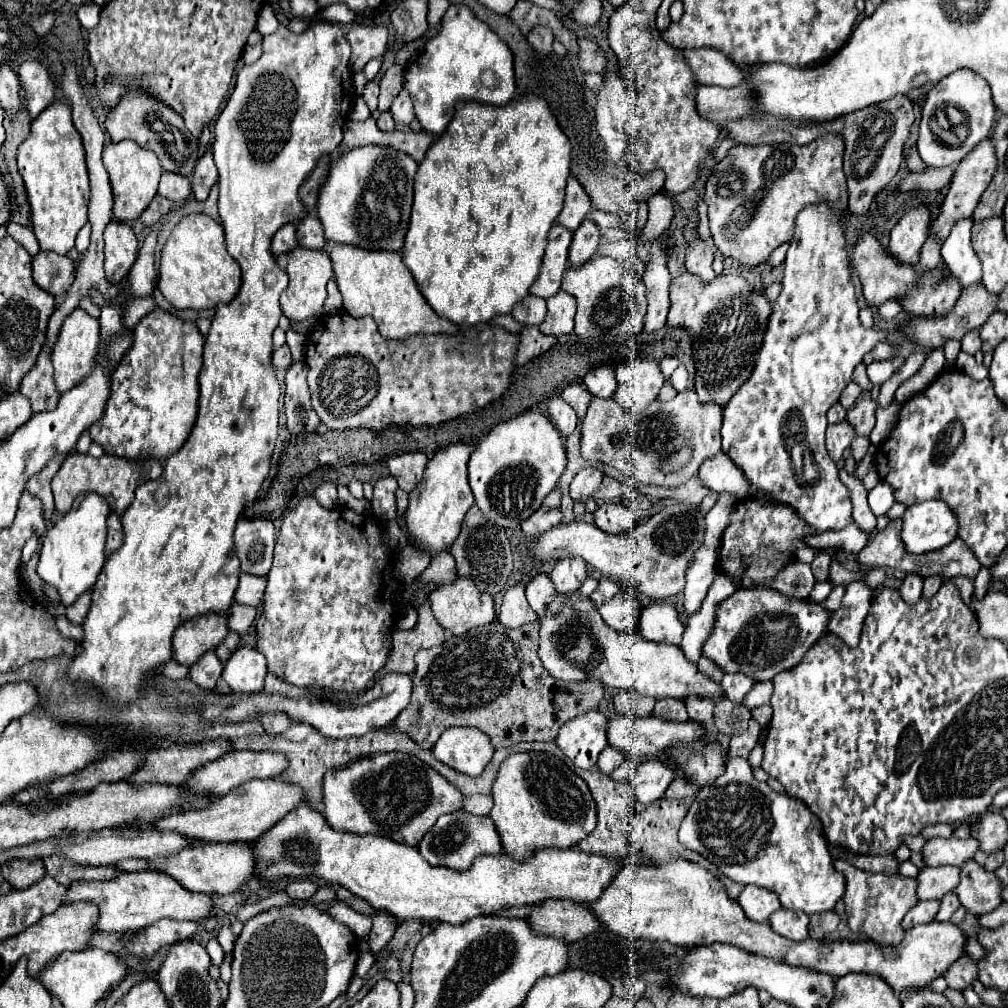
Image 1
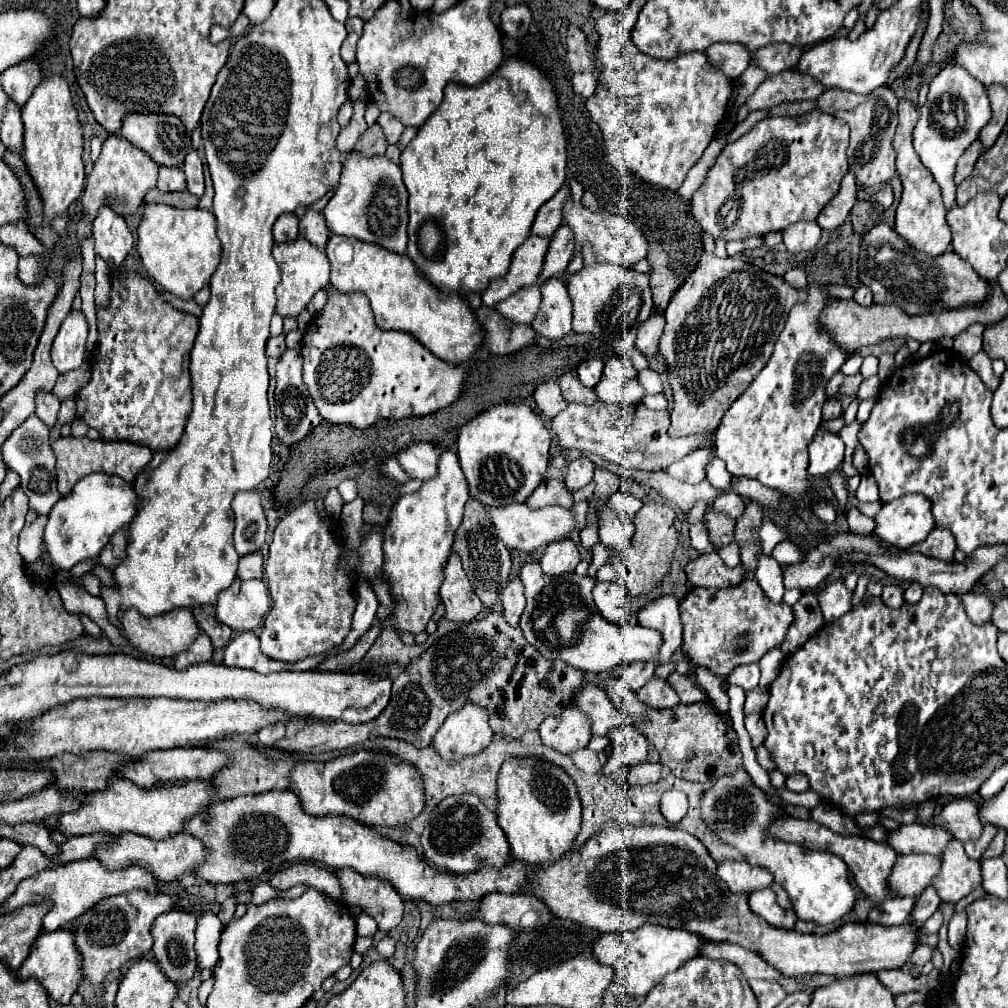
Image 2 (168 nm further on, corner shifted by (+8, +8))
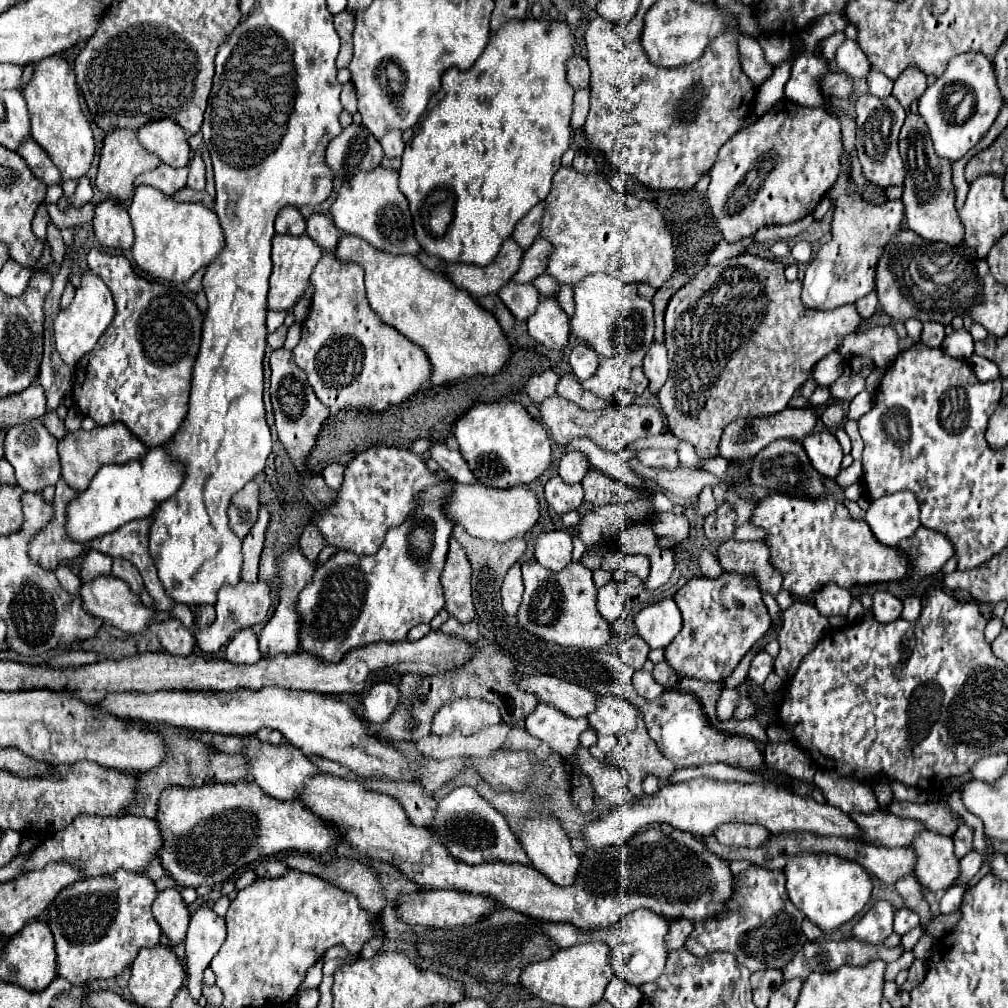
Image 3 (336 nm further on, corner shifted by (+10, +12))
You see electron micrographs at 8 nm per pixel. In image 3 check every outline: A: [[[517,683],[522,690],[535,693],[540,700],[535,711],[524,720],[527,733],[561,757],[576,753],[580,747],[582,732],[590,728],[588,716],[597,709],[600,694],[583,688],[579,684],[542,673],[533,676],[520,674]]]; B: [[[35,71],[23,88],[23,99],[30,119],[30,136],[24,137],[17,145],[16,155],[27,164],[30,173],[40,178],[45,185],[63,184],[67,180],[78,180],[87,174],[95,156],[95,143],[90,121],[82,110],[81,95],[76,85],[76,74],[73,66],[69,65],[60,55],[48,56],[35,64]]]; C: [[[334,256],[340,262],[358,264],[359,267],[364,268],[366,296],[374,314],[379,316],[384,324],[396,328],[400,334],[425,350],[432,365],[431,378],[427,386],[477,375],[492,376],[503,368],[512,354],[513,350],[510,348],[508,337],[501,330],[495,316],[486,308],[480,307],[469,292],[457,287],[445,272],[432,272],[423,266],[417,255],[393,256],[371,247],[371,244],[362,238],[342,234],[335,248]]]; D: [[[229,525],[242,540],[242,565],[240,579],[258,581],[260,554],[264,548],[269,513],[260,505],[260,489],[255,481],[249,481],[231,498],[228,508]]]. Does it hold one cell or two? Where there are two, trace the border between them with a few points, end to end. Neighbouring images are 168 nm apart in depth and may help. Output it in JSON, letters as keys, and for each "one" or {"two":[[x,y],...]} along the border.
{"A":{"two":[[540,703],[550,703],[570,717],[587,717]]},"B":{"two":[[30,135],[59,173],[60,183]]},"C":"one","D":{"two":[[261,506],[258,510],[256,521],[243,540]]}}

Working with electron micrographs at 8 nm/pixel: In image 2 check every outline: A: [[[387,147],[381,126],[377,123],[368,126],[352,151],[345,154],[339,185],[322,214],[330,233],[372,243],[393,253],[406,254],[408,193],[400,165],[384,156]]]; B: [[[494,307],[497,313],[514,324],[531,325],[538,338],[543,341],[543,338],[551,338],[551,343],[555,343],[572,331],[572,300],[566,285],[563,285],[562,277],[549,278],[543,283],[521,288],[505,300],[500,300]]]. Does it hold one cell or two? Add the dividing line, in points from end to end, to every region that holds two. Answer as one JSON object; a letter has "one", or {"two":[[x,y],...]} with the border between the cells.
{"A":{"two":[[352,151],[357,151],[362,156],[383,155]]},"B":{"two":[[539,283],[540,305],[530,324]]}}

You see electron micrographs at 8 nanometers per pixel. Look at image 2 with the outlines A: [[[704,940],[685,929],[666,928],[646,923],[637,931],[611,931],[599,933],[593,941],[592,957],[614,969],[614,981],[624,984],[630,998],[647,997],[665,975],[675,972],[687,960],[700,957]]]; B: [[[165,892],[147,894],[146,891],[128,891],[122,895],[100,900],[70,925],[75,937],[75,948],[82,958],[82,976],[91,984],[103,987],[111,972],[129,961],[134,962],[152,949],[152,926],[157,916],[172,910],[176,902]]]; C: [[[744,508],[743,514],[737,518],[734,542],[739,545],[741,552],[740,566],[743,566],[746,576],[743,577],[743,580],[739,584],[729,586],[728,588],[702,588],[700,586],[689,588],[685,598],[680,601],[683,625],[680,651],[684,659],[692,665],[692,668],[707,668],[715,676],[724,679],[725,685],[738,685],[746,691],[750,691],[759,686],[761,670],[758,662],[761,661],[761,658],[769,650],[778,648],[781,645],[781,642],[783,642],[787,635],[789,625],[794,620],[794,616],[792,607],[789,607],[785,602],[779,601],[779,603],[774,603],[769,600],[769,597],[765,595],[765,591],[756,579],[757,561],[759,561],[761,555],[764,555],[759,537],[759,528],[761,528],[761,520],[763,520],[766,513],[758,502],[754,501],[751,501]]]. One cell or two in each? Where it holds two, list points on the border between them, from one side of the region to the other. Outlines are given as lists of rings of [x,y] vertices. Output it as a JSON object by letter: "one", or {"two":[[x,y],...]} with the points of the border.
{"A":"one","B":"one","C":{"two":[[757,663],[737,665],[725,679]]}}

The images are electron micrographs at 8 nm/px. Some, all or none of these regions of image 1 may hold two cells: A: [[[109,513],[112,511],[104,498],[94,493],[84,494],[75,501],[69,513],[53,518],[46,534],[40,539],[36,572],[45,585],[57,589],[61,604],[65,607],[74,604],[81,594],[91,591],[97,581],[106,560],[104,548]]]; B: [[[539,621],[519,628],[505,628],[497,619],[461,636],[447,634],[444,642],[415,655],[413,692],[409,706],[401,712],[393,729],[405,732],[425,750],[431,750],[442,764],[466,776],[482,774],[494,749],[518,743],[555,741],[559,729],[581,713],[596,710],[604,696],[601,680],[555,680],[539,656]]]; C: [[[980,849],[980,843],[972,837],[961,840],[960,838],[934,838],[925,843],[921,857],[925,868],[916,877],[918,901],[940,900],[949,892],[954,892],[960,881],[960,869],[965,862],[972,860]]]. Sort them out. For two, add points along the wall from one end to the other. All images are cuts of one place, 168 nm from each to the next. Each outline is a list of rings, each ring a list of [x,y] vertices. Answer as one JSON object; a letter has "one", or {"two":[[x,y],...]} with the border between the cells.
{"A":"one","B":{"two":[[493,749],[486,735],[478,727],[453,725],[447,727],[440,734],[431,750]]},"C":{"two":[[926,865],[950,864],[957,865],[960,868]]}}

